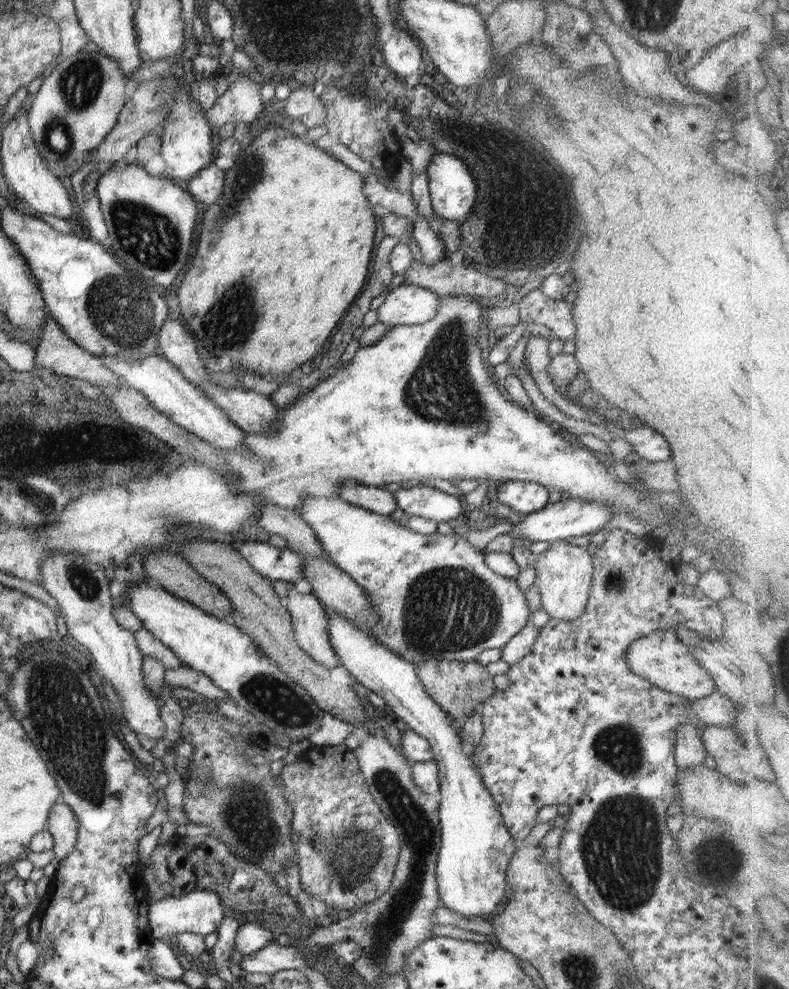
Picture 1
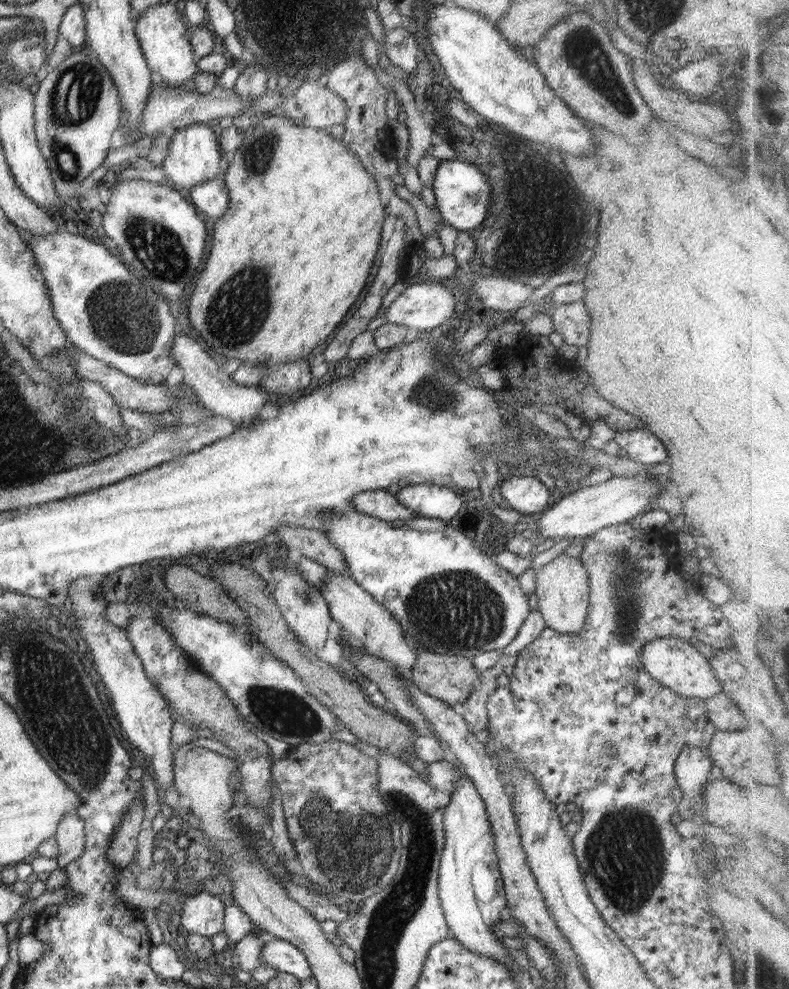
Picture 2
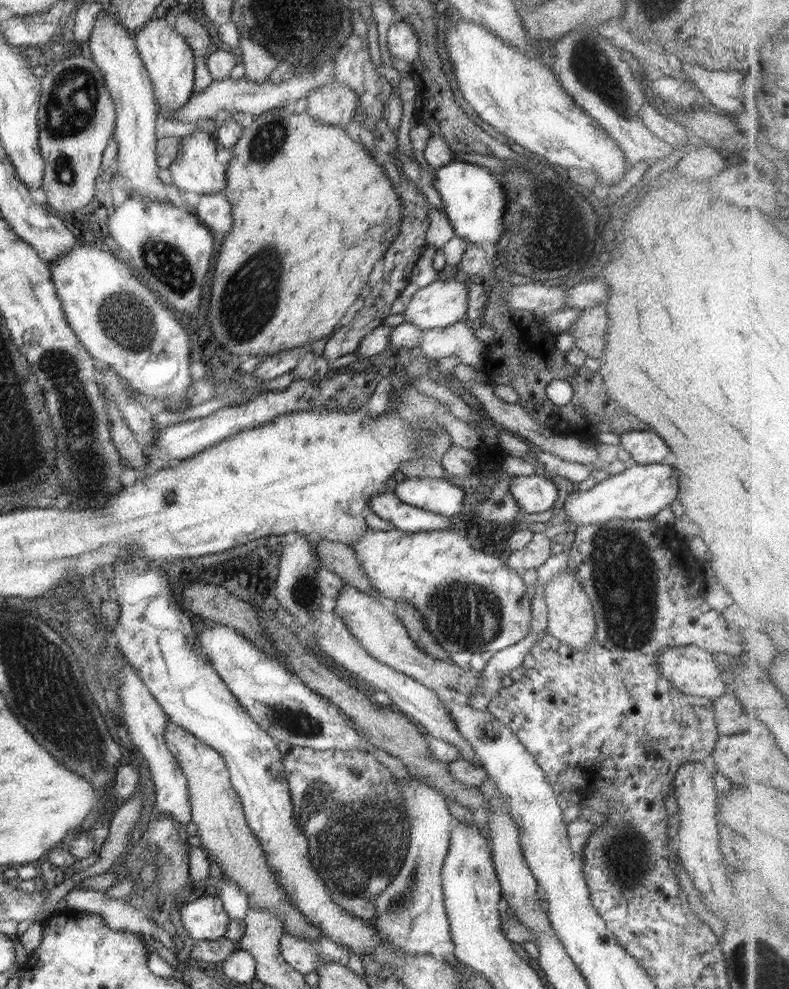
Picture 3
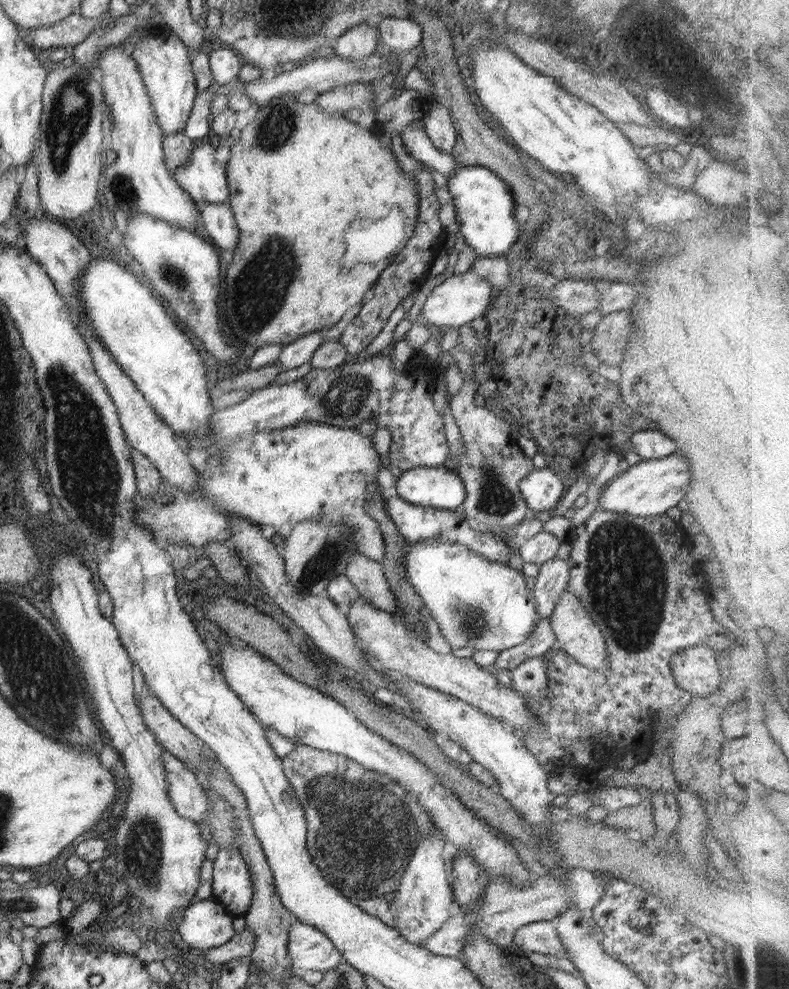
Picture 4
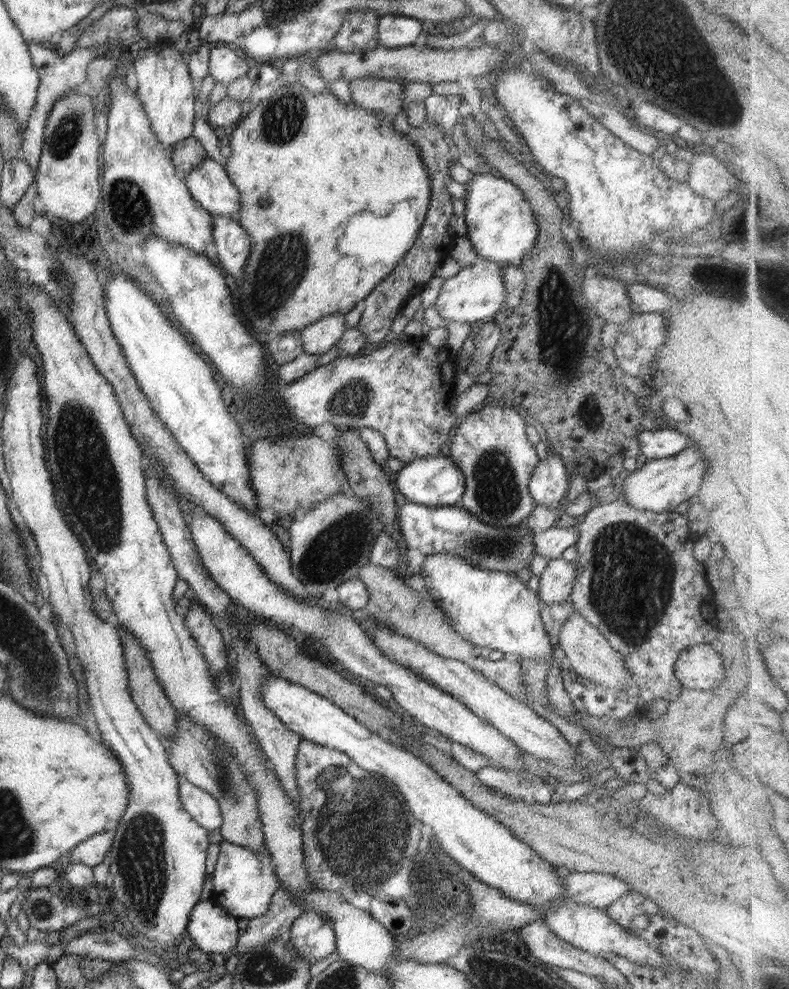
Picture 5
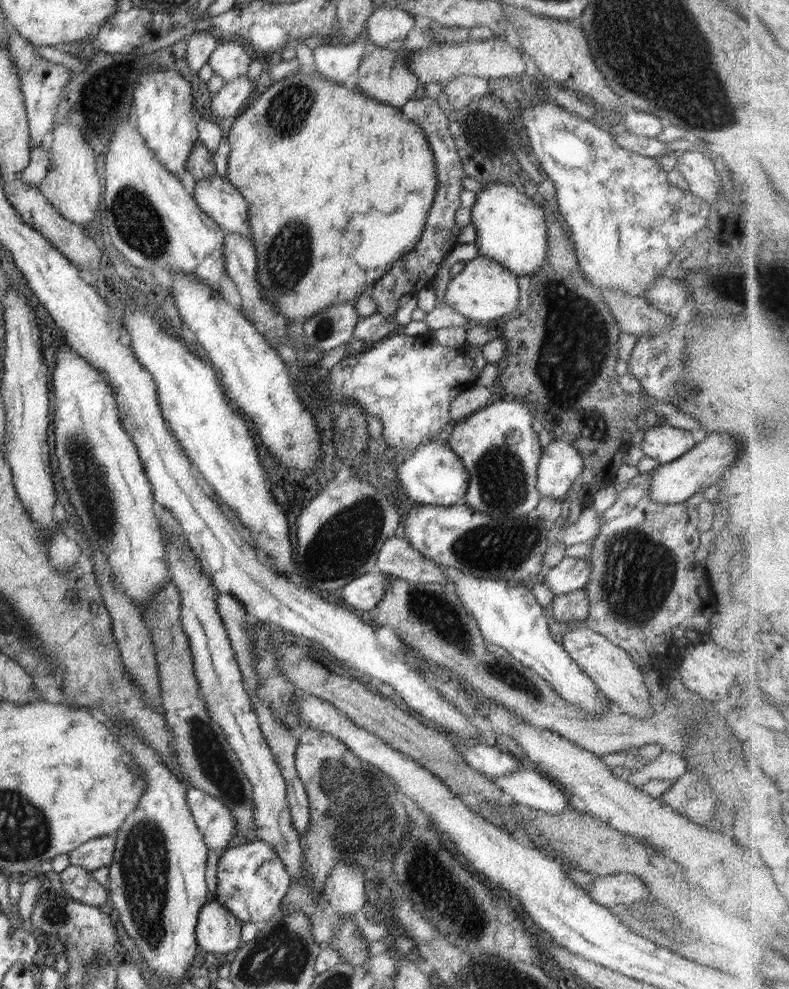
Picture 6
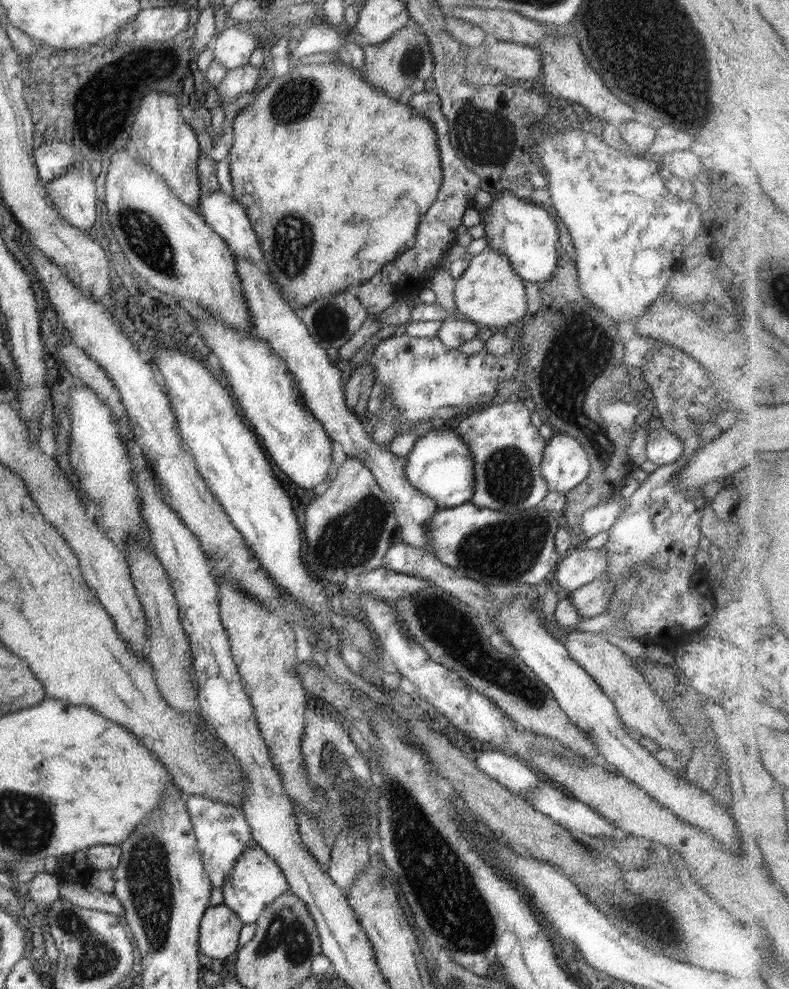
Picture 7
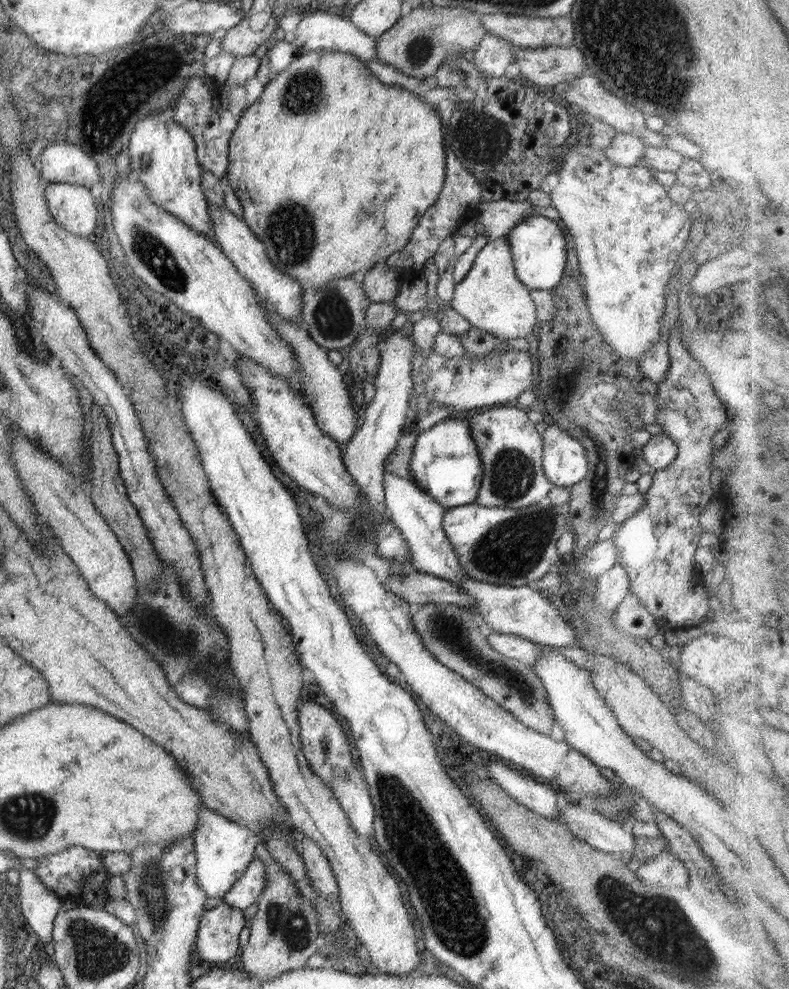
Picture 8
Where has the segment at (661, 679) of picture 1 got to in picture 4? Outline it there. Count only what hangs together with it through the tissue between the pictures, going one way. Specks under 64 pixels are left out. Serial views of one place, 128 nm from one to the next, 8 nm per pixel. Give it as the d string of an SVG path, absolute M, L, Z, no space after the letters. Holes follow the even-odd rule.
M704 646L683 648L672 656L676 685L690 695L708 697L732 691L733 676L718 664L719 655Z

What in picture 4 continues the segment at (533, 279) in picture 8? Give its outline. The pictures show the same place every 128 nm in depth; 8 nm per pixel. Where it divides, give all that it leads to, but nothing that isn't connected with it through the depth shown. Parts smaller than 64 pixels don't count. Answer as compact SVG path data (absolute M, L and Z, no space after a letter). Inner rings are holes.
M466 165L457 168L448 177L448 193L452 195L456 207L456 222L461 236L478 256L494 258L507 256L518 238L518 227L515 220L516 200L504 180L500 179L489 168Z

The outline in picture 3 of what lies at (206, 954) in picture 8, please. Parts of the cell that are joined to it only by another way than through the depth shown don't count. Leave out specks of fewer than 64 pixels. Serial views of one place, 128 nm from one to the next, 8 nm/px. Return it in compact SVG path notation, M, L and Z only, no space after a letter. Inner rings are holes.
M201 893L188 900L179 914L183 927L195 942L214 941L223 938L230 922L223 902L216 896Z

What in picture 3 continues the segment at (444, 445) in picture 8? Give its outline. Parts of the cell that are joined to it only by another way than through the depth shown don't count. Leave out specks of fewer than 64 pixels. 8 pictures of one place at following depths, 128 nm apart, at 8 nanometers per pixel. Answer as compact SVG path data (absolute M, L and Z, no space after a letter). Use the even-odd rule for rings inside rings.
M405 477L402 482L394 488L394 494L404 503L414 506L416 508L434 512L445 516L446 518L453 518L458 515L464 506L464 489L462 482L459 485L451 484L443 478L428 478L428 477Z

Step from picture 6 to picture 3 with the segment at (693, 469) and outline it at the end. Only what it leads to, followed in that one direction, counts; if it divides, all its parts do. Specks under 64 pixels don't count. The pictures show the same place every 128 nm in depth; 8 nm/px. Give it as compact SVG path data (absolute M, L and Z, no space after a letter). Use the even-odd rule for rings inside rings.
M635 464L620 474L610 474L603 481L597 481L594 488L586 492L574 491L563 504L566 520L574 531L579 526L606 522L614 518L622 520L650 520L666 506L670 506L679 495L679 480L675 468L670 464Z

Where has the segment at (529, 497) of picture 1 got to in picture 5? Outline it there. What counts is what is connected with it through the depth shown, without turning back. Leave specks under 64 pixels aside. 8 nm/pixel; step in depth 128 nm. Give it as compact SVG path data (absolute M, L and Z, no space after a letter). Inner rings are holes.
M548 453L532 471L528 481L528 491L537 505L556 506L564 502L570 487L565 462L561 456Z

